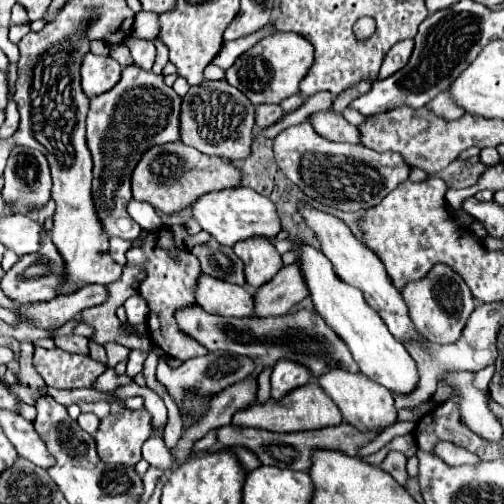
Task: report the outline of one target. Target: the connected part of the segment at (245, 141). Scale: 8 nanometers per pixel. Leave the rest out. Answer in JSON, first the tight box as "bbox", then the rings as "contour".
{"bbox":[180,80,254,160],"contour":[[[204,80],[198,86],[190,86],[182,98],[180,112],[180,140],[208,156],[220,156],[224,160],[242,160],[250,154],[254,130],[254,106],[252,102],[226,80]]]}

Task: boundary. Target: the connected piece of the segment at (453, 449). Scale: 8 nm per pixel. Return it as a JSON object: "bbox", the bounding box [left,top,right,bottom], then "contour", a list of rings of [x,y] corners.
{"bbox":[434,442,480,466],"contour":[[[442,442],[434,448],[434,454],[438,454],[442,460],[446,460],[450,466],[462,466],[462,464],[478,464],[480,458],[464,448],[458,448],[450,442]]]}

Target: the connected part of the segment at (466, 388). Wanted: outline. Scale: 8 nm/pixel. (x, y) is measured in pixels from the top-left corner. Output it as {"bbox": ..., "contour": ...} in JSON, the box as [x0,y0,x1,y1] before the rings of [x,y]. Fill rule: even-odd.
{"bbox":[444,372,502,442],"contour":[[[470,372],[450,374],[448,378],[444,378],[444,382],[456,386],[454,396],[460,396],[460,414],[462,420],[468,424],[468,428],[472,428],[472,432],[476,432],[484,440],[490,442],[500,440],[502,426],[486,404],[486,396],[484,396],[486,392],[472,386],[472,374]]]}

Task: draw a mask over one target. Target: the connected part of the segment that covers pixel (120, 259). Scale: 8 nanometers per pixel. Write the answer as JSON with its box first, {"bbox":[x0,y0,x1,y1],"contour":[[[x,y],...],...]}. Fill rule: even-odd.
{"bbox":[110,238,132,266],"contour":[[[112,238],[110,240],[110,256],[120,264],[120,266],[124,266],[126,264],[126,258],[124,258],[124,254],[126,254],[126,250],[132,246],[132,242],[126,242],[126,240],[122,240],[122,238]]]}

